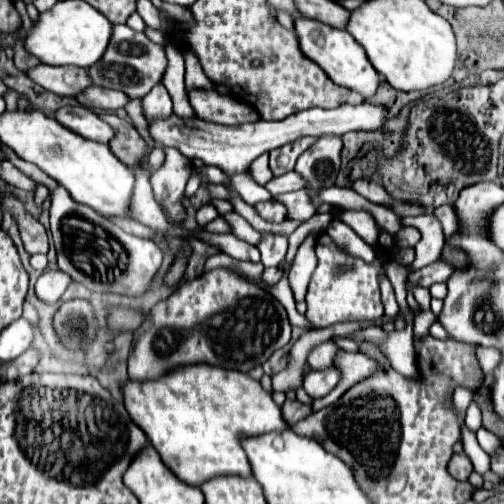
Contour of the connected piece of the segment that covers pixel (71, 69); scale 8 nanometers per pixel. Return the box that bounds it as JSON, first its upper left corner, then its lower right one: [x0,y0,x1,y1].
[27,66,93,98]

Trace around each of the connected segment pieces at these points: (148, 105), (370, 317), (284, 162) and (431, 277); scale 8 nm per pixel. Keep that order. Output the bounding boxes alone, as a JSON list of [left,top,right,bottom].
[[141,84,173,122],[305,234,383,326],[269,146,309,176],[409,258,453,284]]

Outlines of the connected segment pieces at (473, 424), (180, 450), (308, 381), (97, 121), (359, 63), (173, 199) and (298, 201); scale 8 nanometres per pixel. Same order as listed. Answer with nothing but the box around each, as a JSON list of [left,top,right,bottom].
[[465,402,481,432],[123,364,291,486],[303,366,341,398],[55,106,113,144],[295,18,381,100],[151,148,191,220],[273,192,315,220]]

